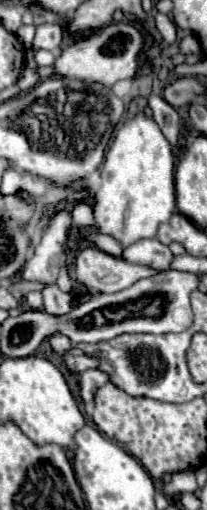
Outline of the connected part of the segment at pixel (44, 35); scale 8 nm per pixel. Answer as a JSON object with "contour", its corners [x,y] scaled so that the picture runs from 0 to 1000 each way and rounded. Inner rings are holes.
{"contour":[[[222,43],[174,55],[174,75],[164,75],[164,98],[280,98],[309,75],[309,55],[280,43]]]}

